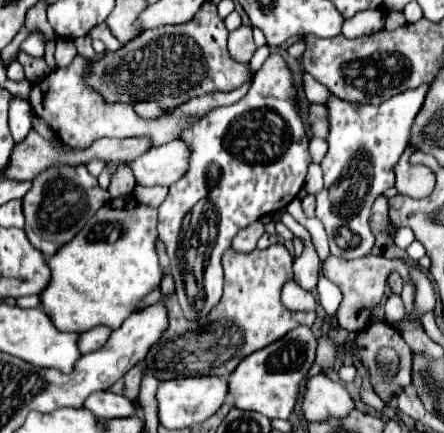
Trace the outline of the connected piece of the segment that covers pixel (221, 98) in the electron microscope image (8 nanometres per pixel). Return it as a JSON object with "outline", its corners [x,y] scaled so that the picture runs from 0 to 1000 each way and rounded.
{"outline":[[[586,109],[572,122],[572,132],[563,141],[563,178],[554,182],[554,196],[541,196],[536,206],[527,206],[518,215],[473,215],[473,219],[459,219],[459,224],[441,224],[441,229],[405,242],[401,252],[392,252],[383,266],[374,266],[365,275],[351,275],[351,279],[329,279],[329,275],[311,270],[293,242],[279,242],[279,238],[252,238],[252,242],[243,242],[212,206],[194,201],[189,196],[189,159],[198,155],[203,141],[189,136],[189,132],[180,132],[180,127],[162,141],[162,150],[153,159],[126,159],[126,164],[113,169],[113,178],[99,187],[104,215],[99,215],[99,229],[90,233],[90,242],[86,242],[86,229],[77,229],[77,201],[72,201],[72,215],[68,215],[63,233],[81,252],[81,266],[90,266],[113,289],[113,298],[122,298],[122,307],[144,330],[153,330],[158,339],[194,344],[216,321],[236,316],[279,321],[306,316],[306,312],[333,312],[333,316],[342,316],[347,339],[351,339],[351,335],[369,335],[369,330],[396,321],[401,307],[405,307],[405,298],[419,293],[419,284],[423,284],[419,270],[455,270],[468,256],[477,256],[482,247],[523,242],[523,238],[541,233],[559,215],[559,206],[568,196],[568,182],[581,169],[581,159],[595,150],[599,127],[604,127],[604,109]]]}

